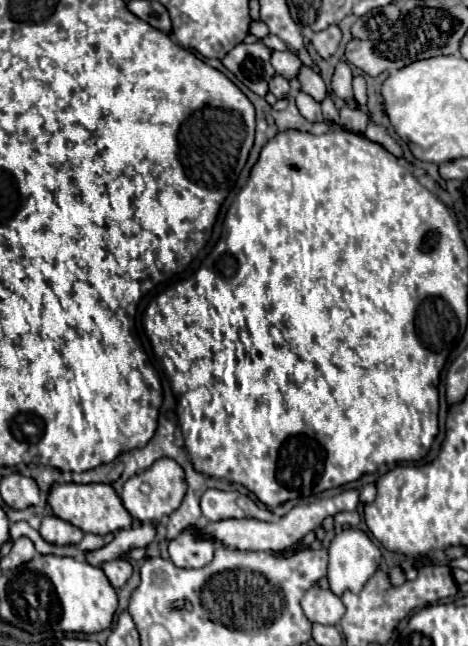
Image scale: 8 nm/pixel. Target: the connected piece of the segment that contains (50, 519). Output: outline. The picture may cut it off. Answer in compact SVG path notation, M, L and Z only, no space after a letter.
M45 516L45 518L41 520L39 534L41 534L47 542L59 544L59 546L79 544L79 542L83 540L83 532L81 532L77 526L65 522L65 520L57 518L57 516Z

